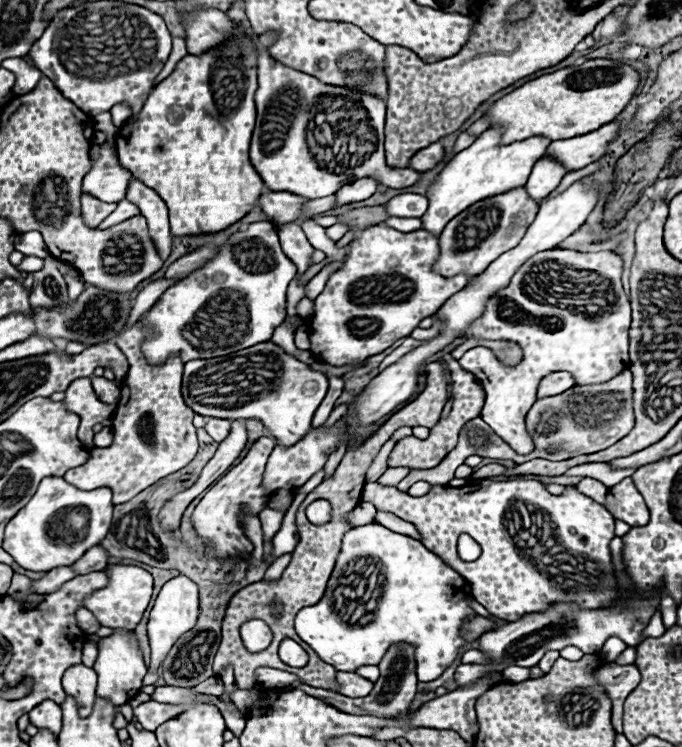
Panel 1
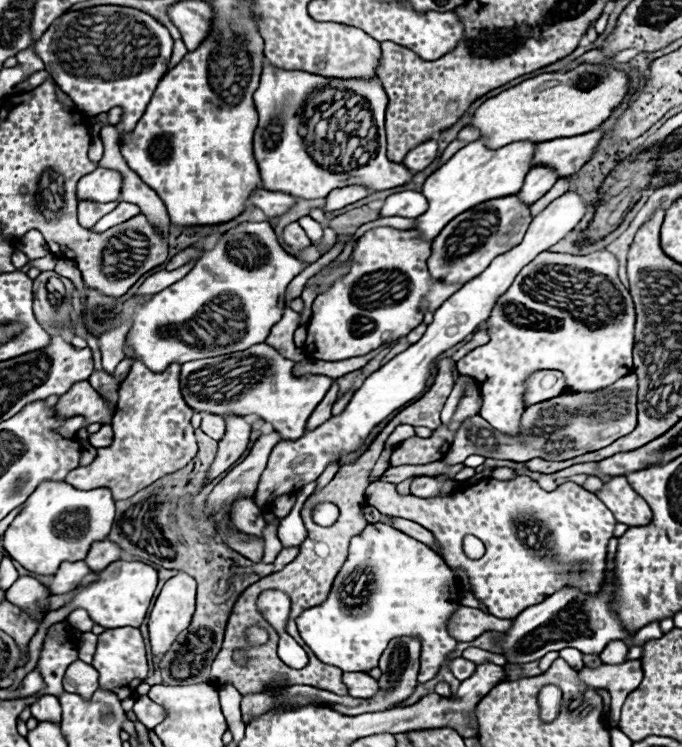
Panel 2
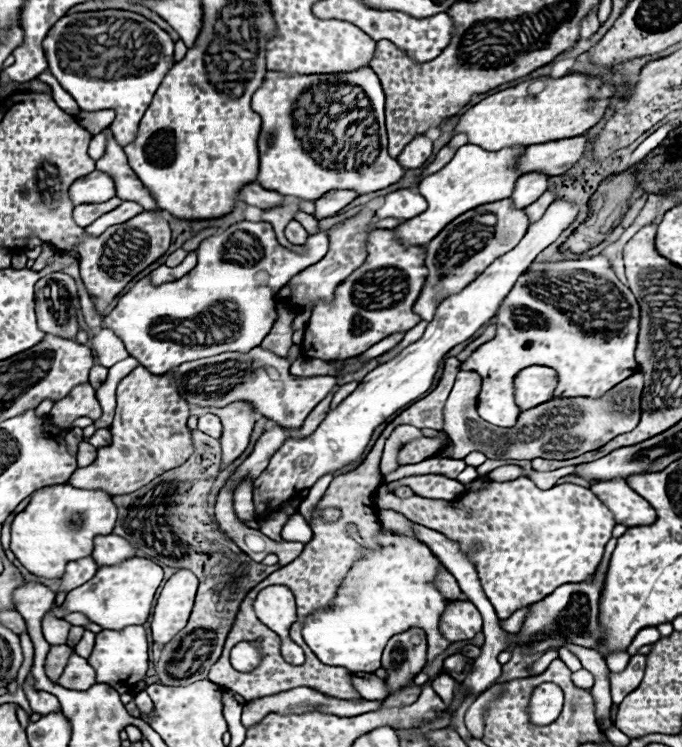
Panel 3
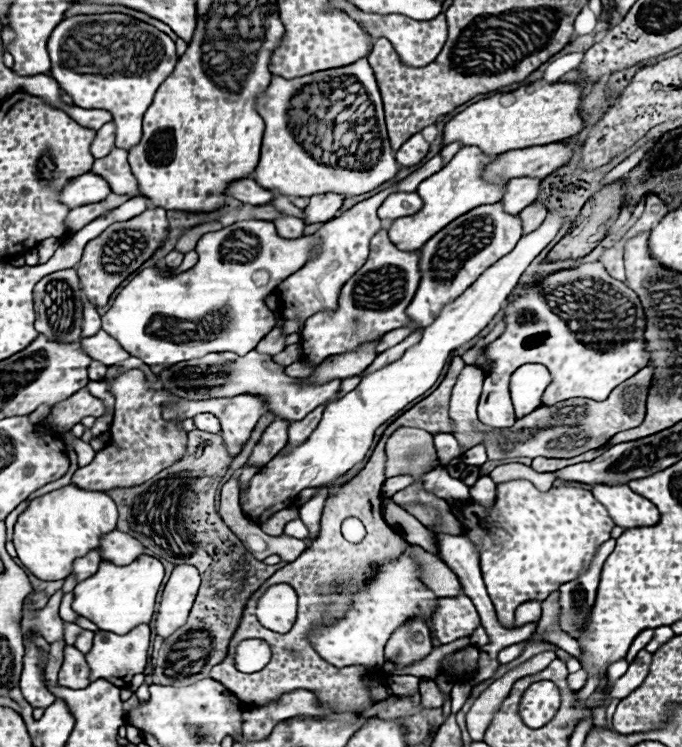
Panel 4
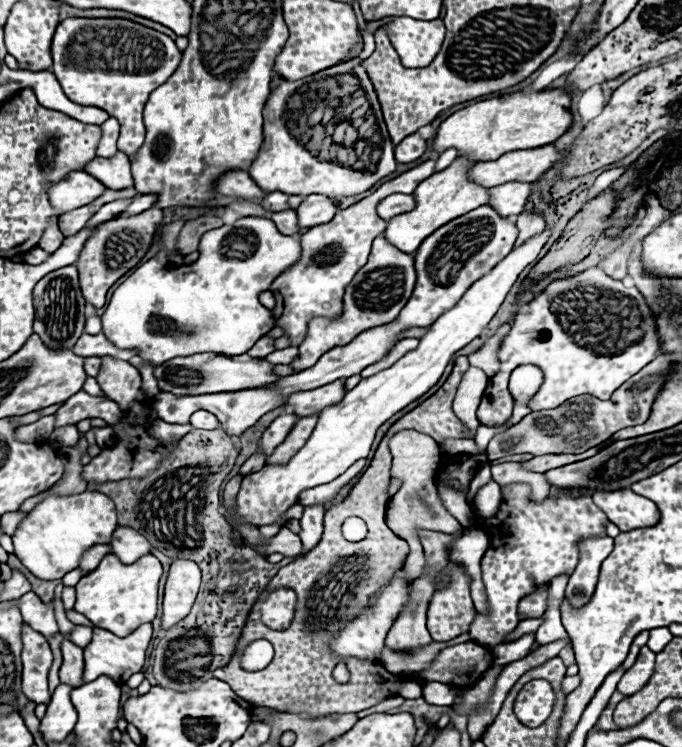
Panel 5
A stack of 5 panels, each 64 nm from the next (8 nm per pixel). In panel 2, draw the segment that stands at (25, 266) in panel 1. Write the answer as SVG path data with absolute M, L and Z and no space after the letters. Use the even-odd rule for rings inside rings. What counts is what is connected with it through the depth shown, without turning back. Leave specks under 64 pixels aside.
M48 254L48 256L44 256L44 258L30 260L30 266L36 266L36 268L40 268L40 270L54 270L56 262L58 262L58 258L56 258L54 254Z

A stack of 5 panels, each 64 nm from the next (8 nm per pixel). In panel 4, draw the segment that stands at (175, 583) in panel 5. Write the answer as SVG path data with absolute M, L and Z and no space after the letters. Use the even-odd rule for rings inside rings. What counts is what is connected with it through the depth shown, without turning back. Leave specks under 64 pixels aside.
M178 564L174 566L170 580L164 586L160 610L156 618L156 632L158 636L166 638L174 628L180 628L190 614L194 598L198 594L200 574L192 564Z

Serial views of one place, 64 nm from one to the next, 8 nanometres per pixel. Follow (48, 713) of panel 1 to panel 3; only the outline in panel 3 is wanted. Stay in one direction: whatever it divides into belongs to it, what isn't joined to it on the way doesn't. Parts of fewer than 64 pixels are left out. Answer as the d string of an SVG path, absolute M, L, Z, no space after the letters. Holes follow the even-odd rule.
M30 674L26 676L22 688L24 688L24 692L26 692L26 698L28 698L28 702L30 702L32 712L38 712L38 714L44 716L46 712L52 712L54 708L60 708L56 696L48 694L48 692L44 692L44 690L36 690L36 688L34 688L34 680L32 680Z

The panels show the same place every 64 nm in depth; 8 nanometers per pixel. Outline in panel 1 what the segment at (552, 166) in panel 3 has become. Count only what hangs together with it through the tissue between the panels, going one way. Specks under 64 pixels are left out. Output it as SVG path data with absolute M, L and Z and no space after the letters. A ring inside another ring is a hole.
M604 124L602 128L598 128L590 134L550 142L544 156L558 160L568 172L574 172L574 170L580 170L580 168L596 162L600 156L604 156L606 146L612 140L616 140L618 134L620 134L618 124Z

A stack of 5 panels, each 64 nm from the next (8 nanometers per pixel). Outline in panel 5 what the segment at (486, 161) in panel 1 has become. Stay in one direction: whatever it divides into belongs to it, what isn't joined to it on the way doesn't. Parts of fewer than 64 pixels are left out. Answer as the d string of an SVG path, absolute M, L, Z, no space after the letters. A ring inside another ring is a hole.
M458 156L452 162L452 166L422 180L412 194L416 200L414 210L410 210L408 214L398 214L388 222L388 228L384 232L386 240L392 246L396 246L398 250L402 250L406 254L414 254L418 250L418 246L422 244L422 240L426 236L430 236L430 232L434 232L436 228L440 228L442 224L448 224L450 220L454 220L458 216L464 216L466 212L470 212L478 206L484 206L486 200L490 200L488 188L482 188L478 184L468 182L468 176L466 176L466 172L472 168L472 164L474 164L472 160L464 160L462 156Z

